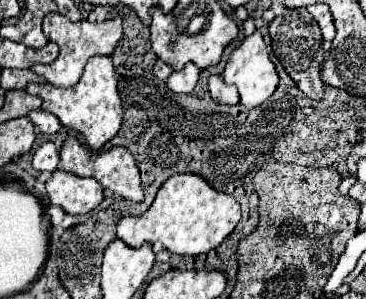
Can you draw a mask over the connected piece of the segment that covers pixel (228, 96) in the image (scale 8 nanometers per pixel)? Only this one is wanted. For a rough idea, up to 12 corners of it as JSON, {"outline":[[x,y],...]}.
{"outline":[[222,76],[208,78],[208,90],[214,102],[236,106],[238,90],[224,84]]}

